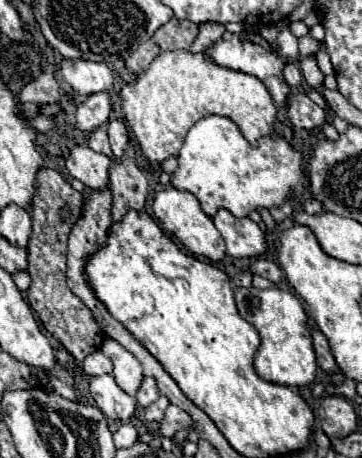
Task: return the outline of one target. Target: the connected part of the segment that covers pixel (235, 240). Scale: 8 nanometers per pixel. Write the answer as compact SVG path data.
M220 208L212 220L226 242L228 256L250 258L260 256L268 250L264 232L250 218L236 218L228 210Z

